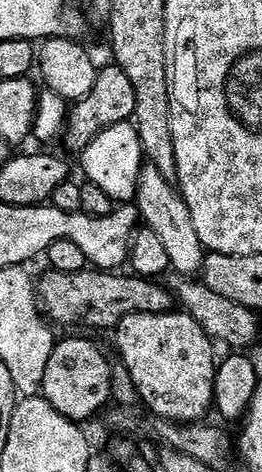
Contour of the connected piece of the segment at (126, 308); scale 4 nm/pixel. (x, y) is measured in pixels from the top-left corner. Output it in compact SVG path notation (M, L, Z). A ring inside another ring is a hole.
M48 270L45 273L45 276L41 280L39 277L38 280L38 300L42 305L43 315L56 326L59 324L85 324L88 328L115 330L122 322L122 318L126 318L130 314L135 312L138 314L162 314L173 311L178 304L172 291L156 278L135 274L120 276L124 274L116 270L85 270L74 274Z

